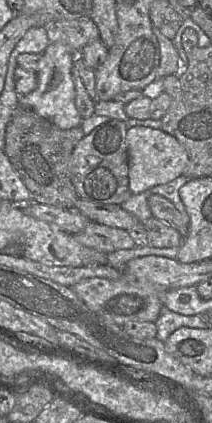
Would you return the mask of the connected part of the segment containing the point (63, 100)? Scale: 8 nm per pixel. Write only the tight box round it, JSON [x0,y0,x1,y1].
[19,43,82,130]

